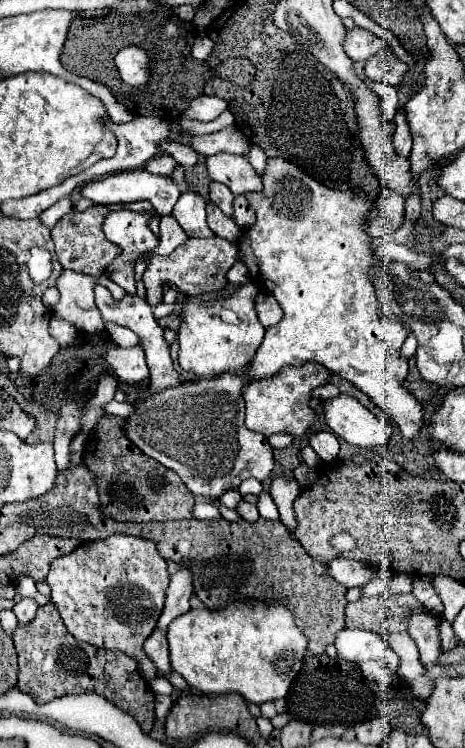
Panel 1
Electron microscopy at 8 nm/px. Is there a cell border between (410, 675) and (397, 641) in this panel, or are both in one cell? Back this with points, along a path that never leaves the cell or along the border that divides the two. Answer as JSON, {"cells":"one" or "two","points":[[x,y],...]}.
{"cells":"one","points":[[408,658]]}

